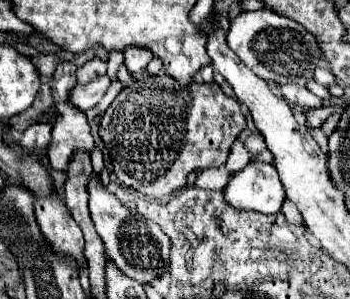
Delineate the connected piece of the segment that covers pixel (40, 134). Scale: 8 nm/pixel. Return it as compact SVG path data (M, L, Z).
M37 122L37 124L31 124L23 134L17 136L17 144L23 146L25 150L35 150L35 148L45 148L49 144L49 138L51 138L51 124L45 124L45 122Z

